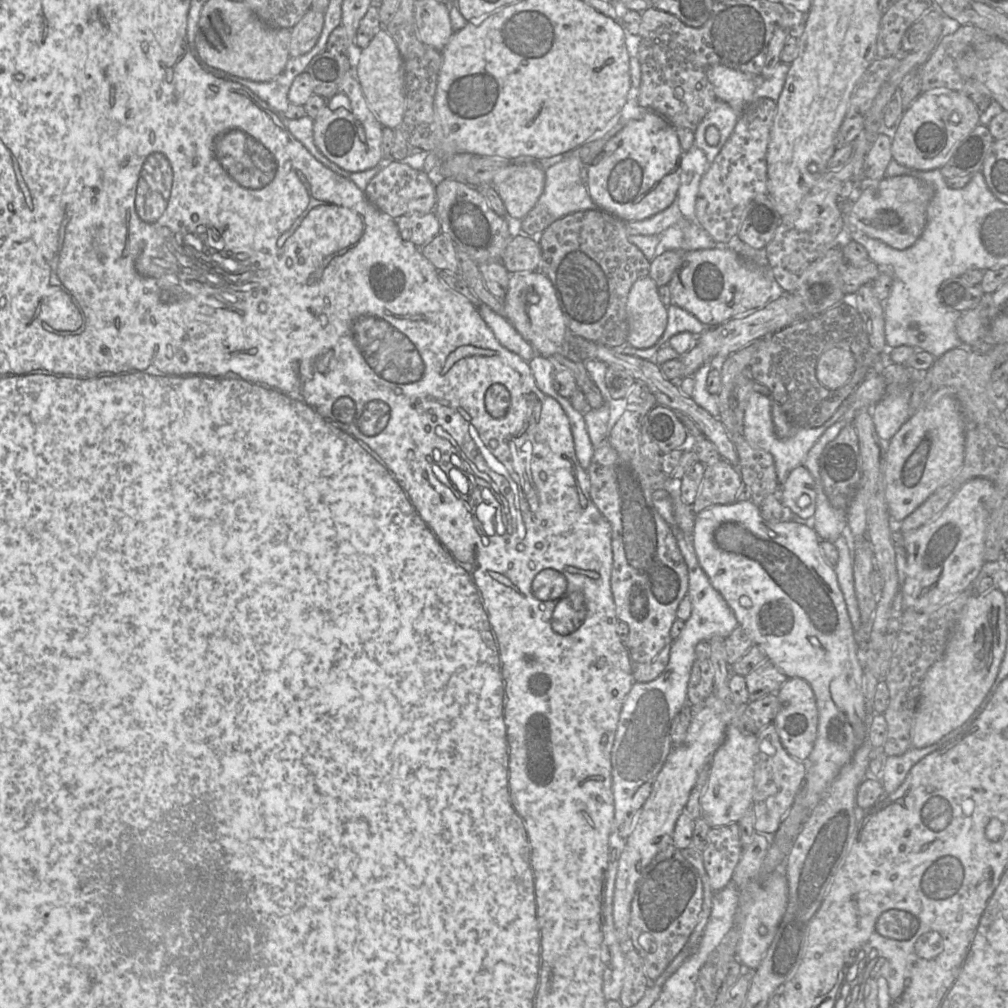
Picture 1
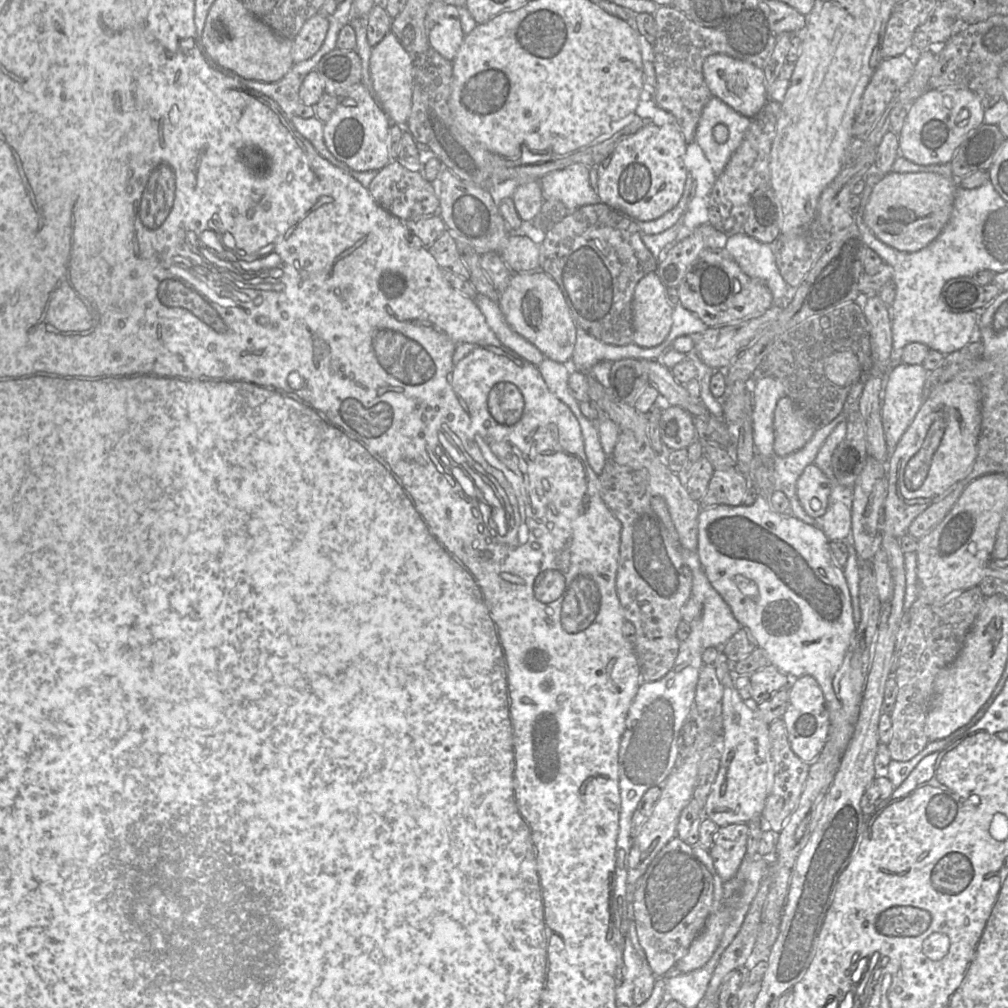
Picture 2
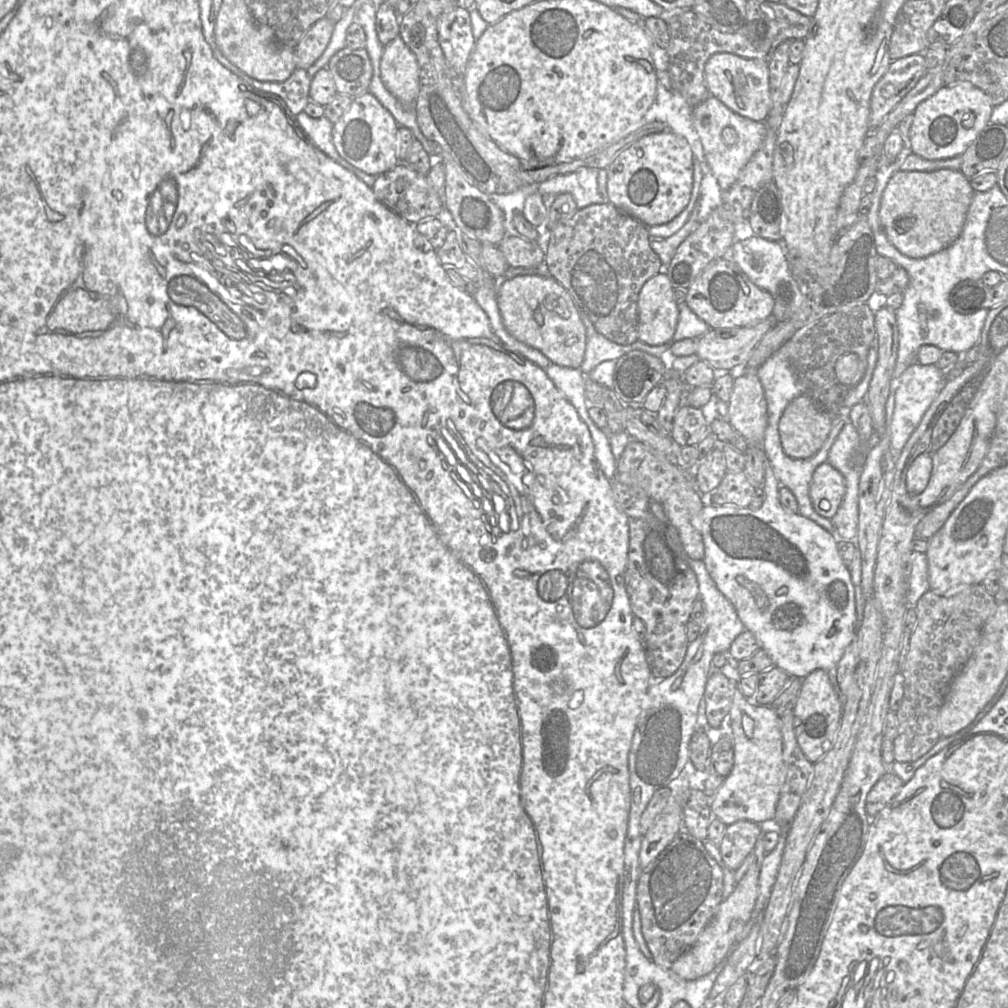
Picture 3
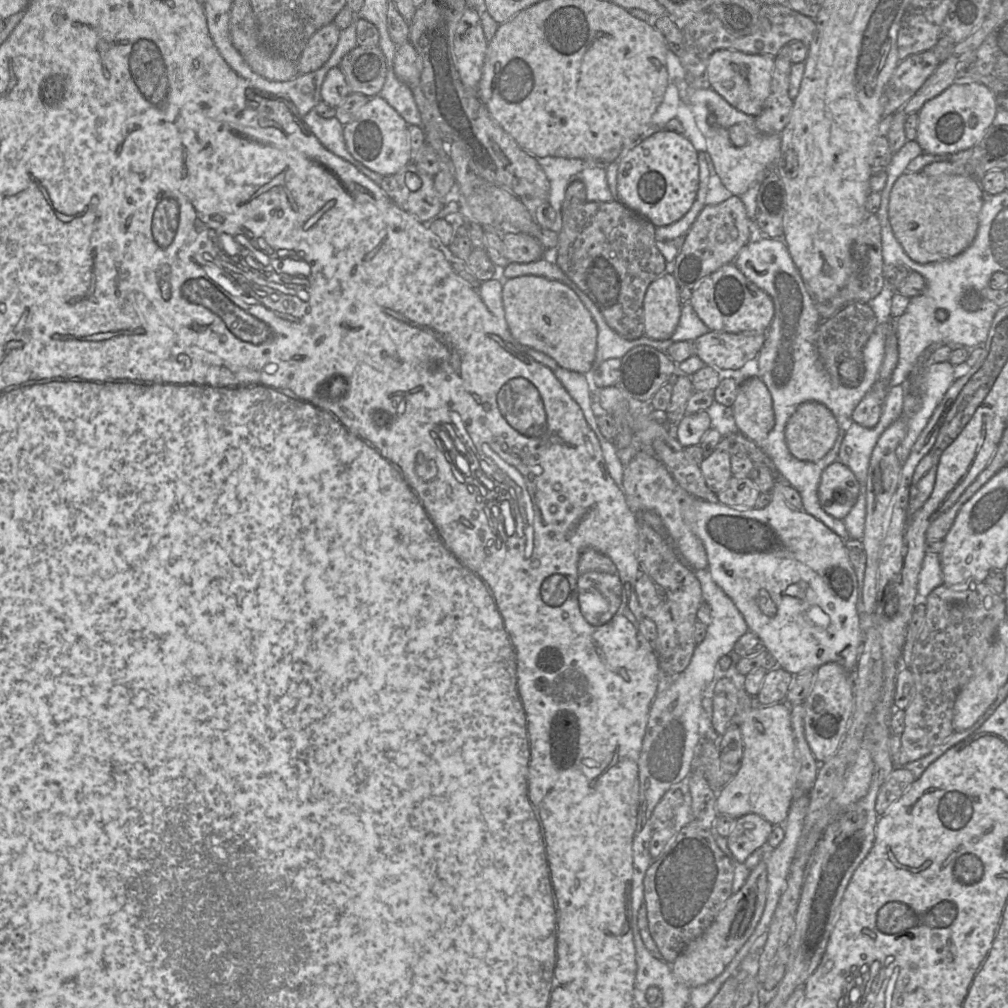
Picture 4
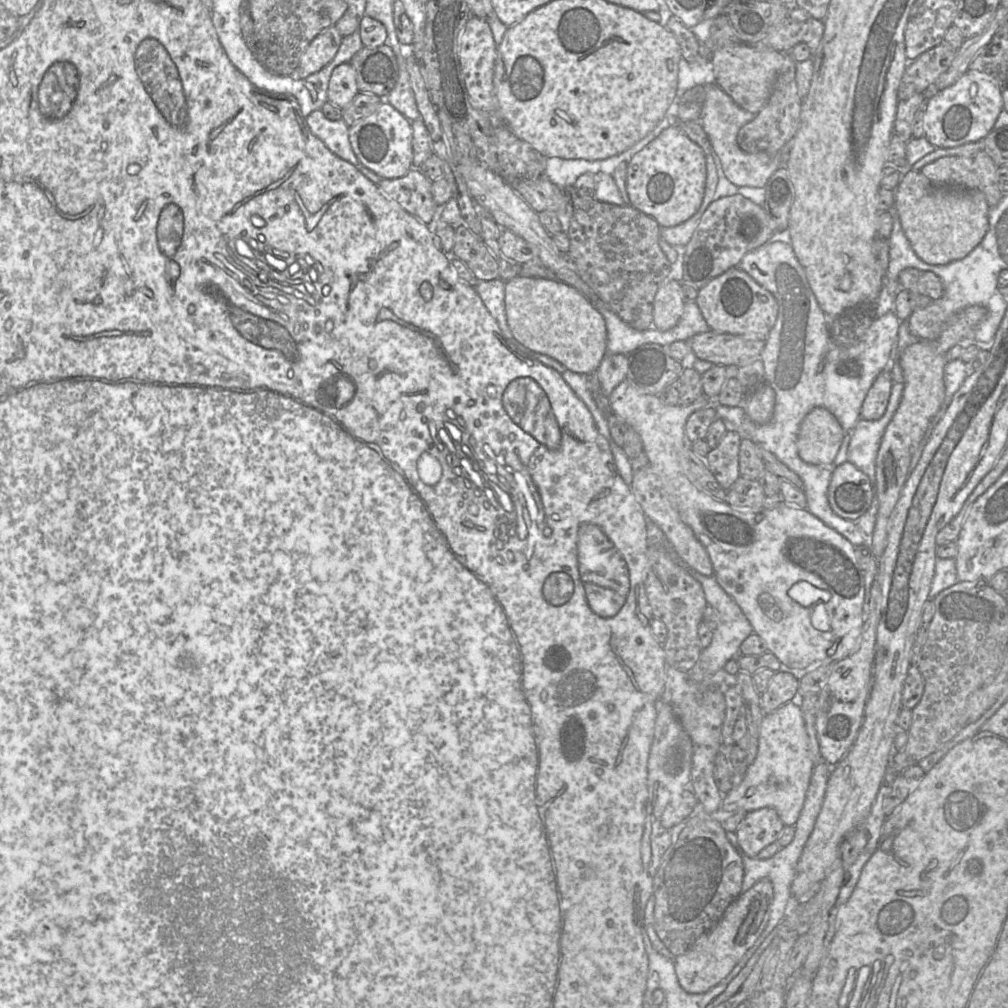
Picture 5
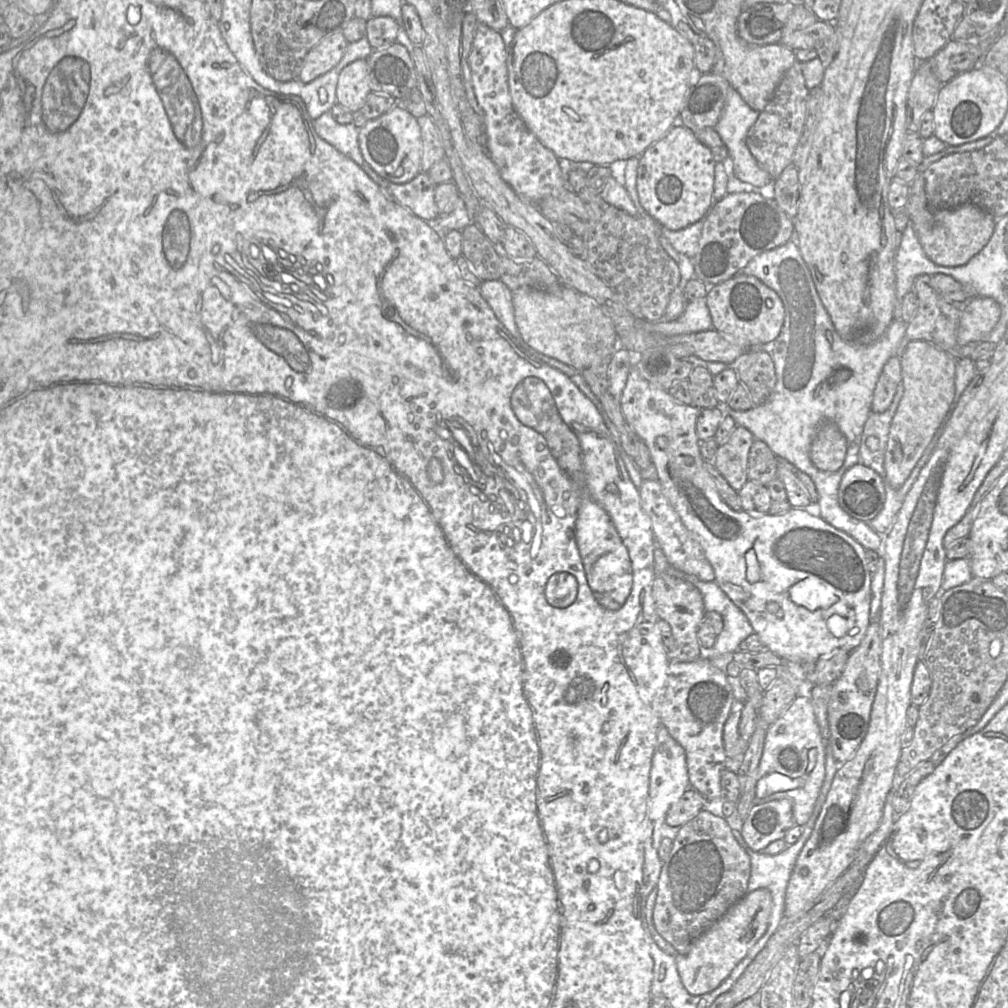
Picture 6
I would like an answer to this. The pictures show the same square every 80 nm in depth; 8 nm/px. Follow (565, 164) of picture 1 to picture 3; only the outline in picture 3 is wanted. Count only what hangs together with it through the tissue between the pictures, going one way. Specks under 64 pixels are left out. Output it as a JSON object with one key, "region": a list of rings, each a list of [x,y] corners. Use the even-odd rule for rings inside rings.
{"region":[[[579,167],[575,171],[558,174],[538,184],[542,196],[570,193],[578,209],[591,204],[607,203],[608,196],[603,196],[598,189],[599,169]]]}

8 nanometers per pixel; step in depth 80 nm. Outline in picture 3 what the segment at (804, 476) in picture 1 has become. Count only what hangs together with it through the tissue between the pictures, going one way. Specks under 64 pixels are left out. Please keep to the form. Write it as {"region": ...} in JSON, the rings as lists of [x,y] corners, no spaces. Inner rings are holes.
{"region":[[[825,462],[815,469],[809,495],[817,514],[831,519],[839,509],[845,491],[845,478],[833,466]]]}

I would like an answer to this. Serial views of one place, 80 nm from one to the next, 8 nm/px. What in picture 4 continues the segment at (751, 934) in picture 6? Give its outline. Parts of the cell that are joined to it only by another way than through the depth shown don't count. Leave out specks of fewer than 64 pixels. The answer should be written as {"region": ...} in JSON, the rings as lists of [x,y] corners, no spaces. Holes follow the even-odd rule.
{"region":[[[761,860],[750,869],[744,885],[729,897],[707,930],[670,964],[678,983],[687,987],[698,987],[712,981],[725,970],[760,921],[766,904],[767,887],[766,863]]]}

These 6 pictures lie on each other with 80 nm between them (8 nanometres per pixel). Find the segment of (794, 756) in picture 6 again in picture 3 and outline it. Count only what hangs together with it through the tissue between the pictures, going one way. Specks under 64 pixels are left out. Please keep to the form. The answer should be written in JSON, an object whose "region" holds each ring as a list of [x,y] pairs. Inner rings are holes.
{"region":[[[736,683],[727,717],[734,740],[734,763],[723,784],[711,798],[711,810],[727,826],[740,820],[757,824],[774,820],[776,804],[787,773],[783,761],[781,716],[769,705],[758,705],[754,699],[747,699]]]}

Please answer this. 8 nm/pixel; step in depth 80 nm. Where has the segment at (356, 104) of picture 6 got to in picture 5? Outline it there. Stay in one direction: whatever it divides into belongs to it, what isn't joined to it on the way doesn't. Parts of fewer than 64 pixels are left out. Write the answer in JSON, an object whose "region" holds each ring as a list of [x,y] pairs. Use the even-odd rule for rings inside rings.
{"region":[[[347,62],[338,65],[331,74],[327,97],[328,102],[346,107],[359,93],[356,81],[356,72],[353,66]]]}

